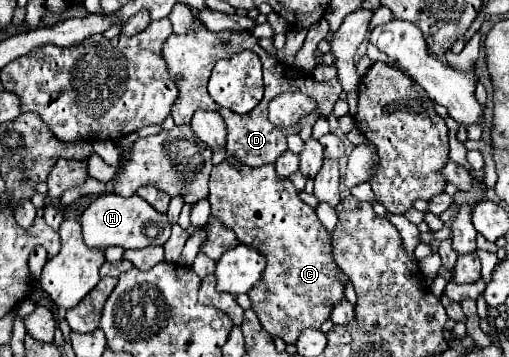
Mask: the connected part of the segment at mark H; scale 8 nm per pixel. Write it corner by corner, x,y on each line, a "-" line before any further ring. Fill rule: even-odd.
117,193
99,195
83,211
81,225
83,225
85,245
91,249
105,249
111,245
119,245
123,249
141,249
147,245
163,245
171,235
171,225
167,223
167,215
159,215
139,195
131,195
131,197
119,197

